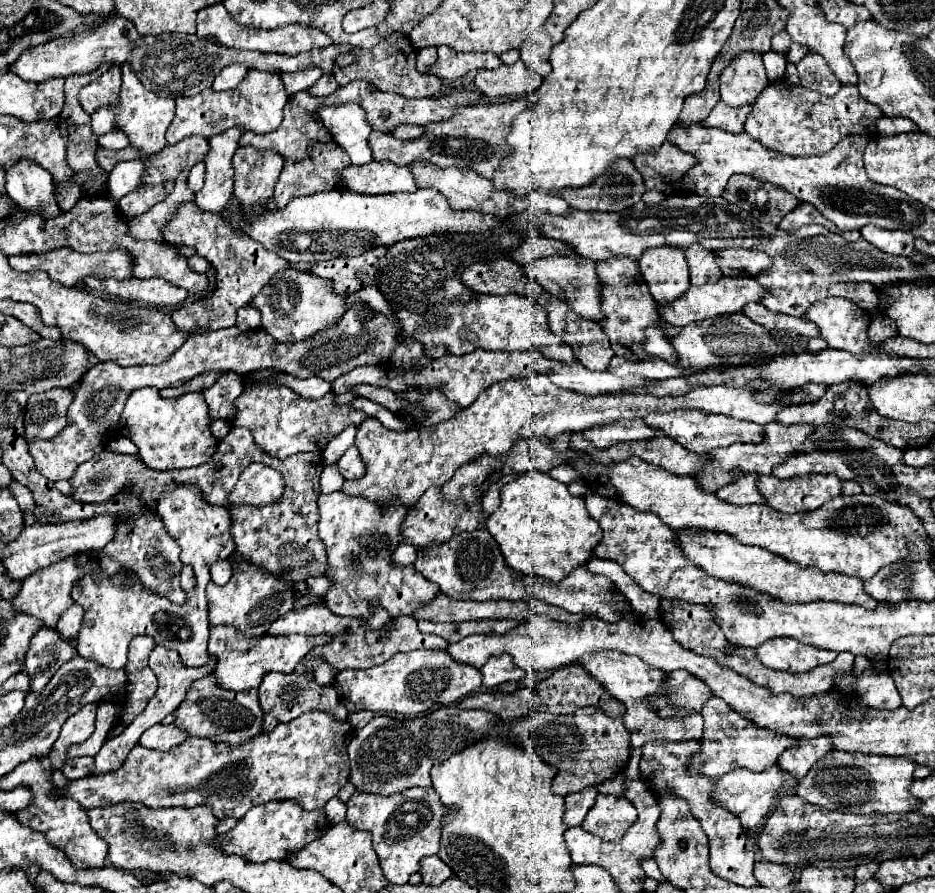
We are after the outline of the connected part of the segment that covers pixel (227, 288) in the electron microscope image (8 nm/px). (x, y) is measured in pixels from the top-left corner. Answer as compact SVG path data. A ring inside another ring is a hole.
M188 203L184 209L180 209L180 213L176 213L176 217L164 229L164 239L166 243L182 243L194 247L198 255L212 263L218 275L218 287L210 297L186 301L172 313L174 325L186 333L232 327L236 323L236 311L248 305L260 293L260 289L272 279L272 275L294 267L294 263L284 261L280 255L264 249L246 233L240 233L238 229L228 225L228 221L222 215L200 213L200 209L194 203Z

